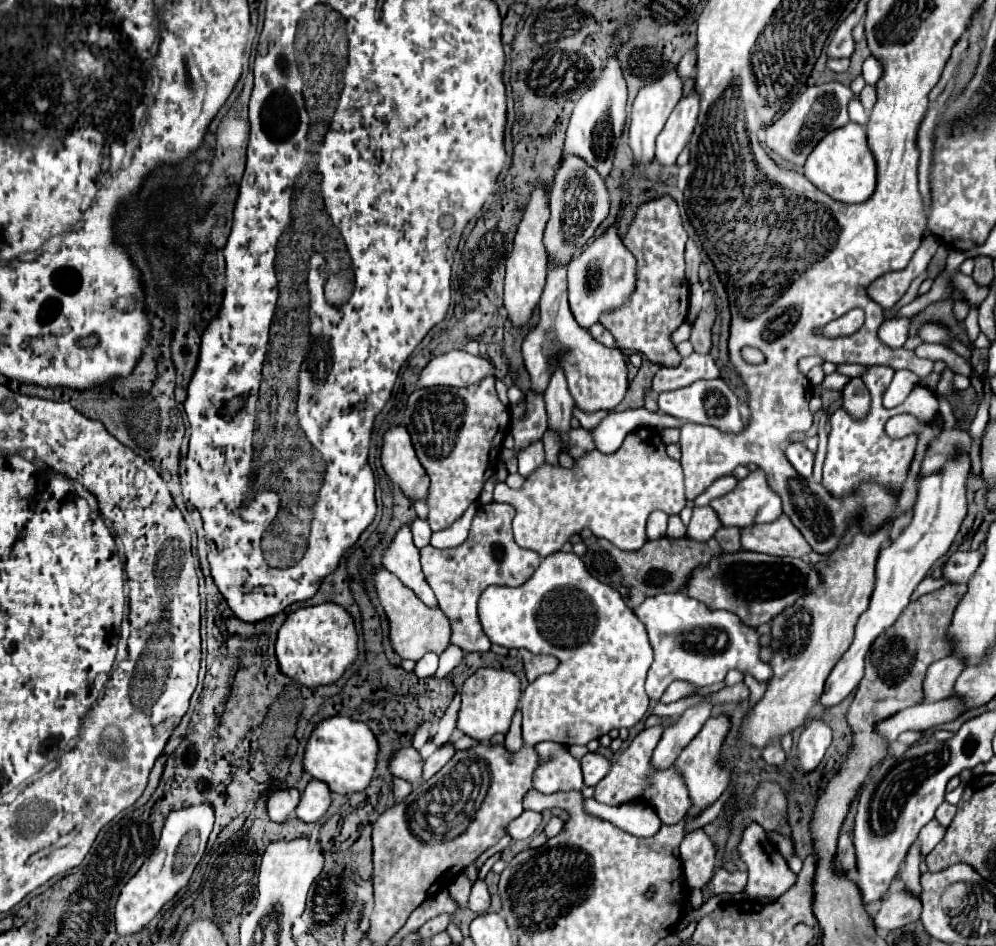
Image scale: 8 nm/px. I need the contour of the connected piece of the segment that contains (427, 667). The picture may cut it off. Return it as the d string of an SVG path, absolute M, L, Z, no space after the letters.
M426 653L414 667L414 673L418 677L432 677L438 669L438 655L436 653Z

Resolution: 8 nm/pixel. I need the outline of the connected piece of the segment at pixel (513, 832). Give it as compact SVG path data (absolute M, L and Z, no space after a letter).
M524 811L522 817L516 817L508 825L508 835L512 839L528 839L534 835L534 831L540 827L542 815L538 811Z

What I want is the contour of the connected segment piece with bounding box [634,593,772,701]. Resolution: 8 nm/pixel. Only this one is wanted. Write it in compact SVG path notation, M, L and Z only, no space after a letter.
M662 593L648 597L634 613L646 625L654 647L654 663L646 677L646 693L654 701L658 701L664 689L676 679L696 687L708 687L720 683L730 669L750 673L758 681L772 677L770 665L760 659L758 629L744 625L742 619L730 611L710 611L704 603L688 595Z

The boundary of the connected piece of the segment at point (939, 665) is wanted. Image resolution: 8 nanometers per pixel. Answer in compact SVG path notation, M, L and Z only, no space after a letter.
M946 657L932 663L924 677L922 703L936 703L954 693L954 683L962 673L962 663L956 657Z

